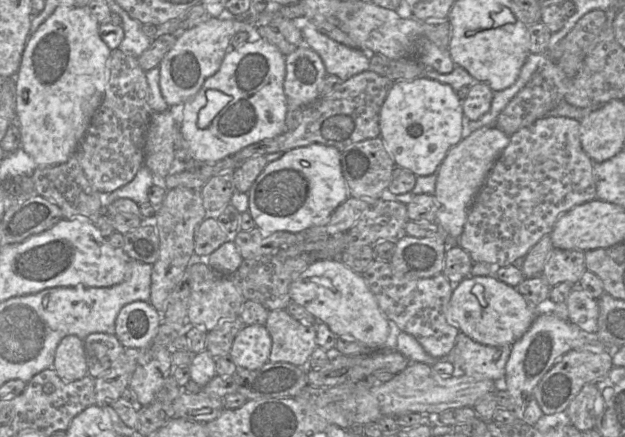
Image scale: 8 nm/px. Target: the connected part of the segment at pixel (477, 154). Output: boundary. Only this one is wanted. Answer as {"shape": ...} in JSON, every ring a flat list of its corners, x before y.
{"shape":[[495,125,484,126,462,138,446,154,438,169,434,197,438,204,436,223,452,241,457,241,462,234,476,195,509,142,510,136]]}

